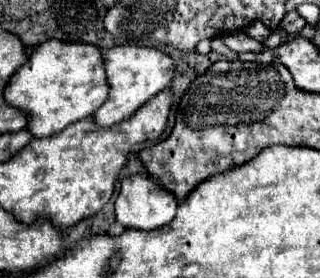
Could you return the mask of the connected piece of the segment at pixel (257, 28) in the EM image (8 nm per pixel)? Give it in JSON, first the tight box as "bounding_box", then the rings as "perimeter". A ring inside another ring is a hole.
{"bounding_box":[244,21,270,41],"perimeter":[[[254,21],[254,23],[248,23],[244,27],[244,33],[250,35],[252,39],[256,39],[256,41],[264,41],[270,35],[270,29],[264,29],[264,25],[260,21]]]}

